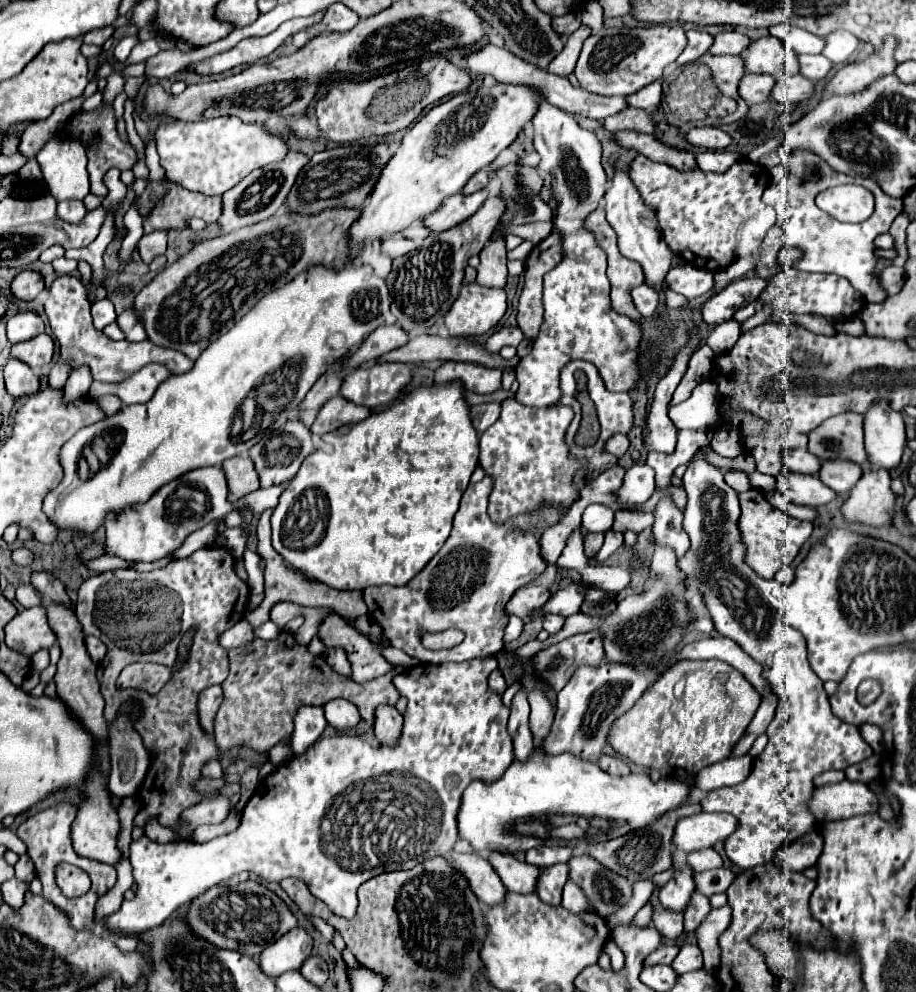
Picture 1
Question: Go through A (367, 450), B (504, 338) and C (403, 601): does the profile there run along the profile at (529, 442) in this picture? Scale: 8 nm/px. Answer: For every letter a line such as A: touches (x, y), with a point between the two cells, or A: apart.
A: touches (479, 449)
B: apart
C: touches (518, 515)

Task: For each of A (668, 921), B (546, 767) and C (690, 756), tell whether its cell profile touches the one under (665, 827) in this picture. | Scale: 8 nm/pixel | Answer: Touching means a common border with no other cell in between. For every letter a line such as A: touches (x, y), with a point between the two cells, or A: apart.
A: apart
B: touches (650, 821)
C: apart

